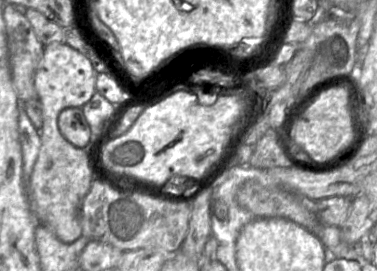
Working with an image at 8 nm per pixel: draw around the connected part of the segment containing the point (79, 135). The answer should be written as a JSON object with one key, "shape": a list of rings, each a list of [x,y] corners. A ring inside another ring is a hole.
{"shape":[[[82,107],[63,109],[57,119],[63,137],[75,147],[84,148],[90,141],[91,130]]]}

